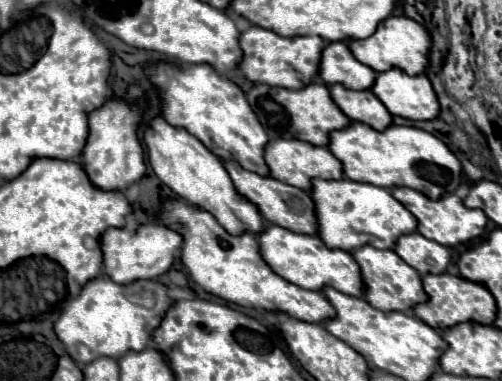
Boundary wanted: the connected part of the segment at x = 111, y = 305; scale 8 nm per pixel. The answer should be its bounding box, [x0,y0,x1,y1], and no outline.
[54,275,172,365]

